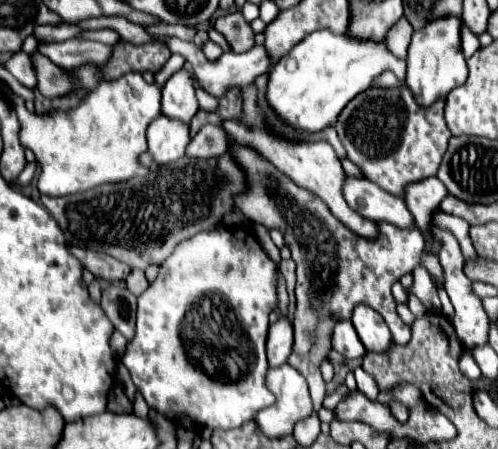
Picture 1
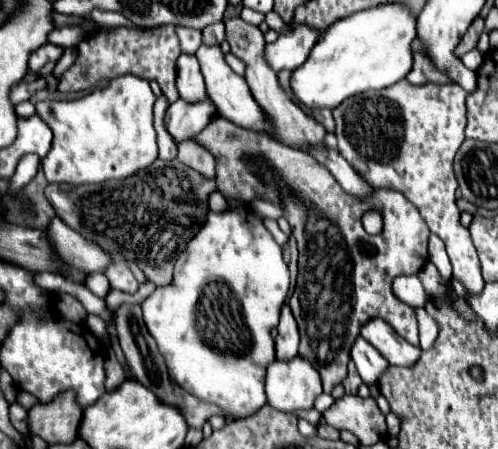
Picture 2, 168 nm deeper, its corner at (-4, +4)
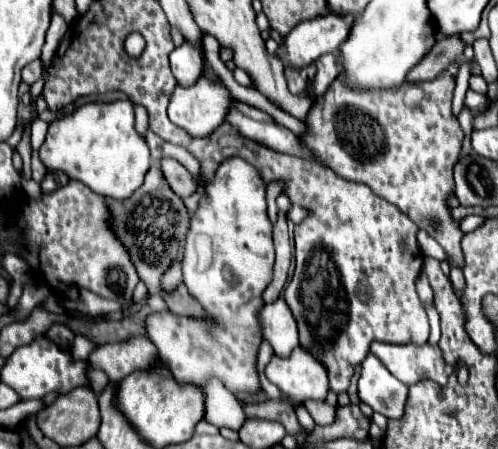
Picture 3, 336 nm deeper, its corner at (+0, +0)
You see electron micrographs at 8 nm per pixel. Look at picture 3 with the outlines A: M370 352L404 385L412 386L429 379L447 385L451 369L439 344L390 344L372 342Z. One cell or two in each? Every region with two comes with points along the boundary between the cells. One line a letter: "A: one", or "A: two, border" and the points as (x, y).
A: one

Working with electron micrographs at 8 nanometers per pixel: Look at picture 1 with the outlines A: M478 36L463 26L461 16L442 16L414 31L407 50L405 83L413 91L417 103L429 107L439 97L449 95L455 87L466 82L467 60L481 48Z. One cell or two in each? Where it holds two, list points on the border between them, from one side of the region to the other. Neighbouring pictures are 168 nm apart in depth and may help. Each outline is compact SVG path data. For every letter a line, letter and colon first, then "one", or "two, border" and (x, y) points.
A: two, border (463, 26), (460, 31), (460, 46), (466, 60)

